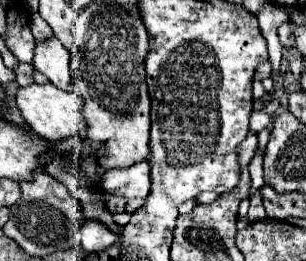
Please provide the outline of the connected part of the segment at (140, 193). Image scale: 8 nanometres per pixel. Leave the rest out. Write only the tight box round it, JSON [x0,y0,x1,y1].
[101,161,151,199]

